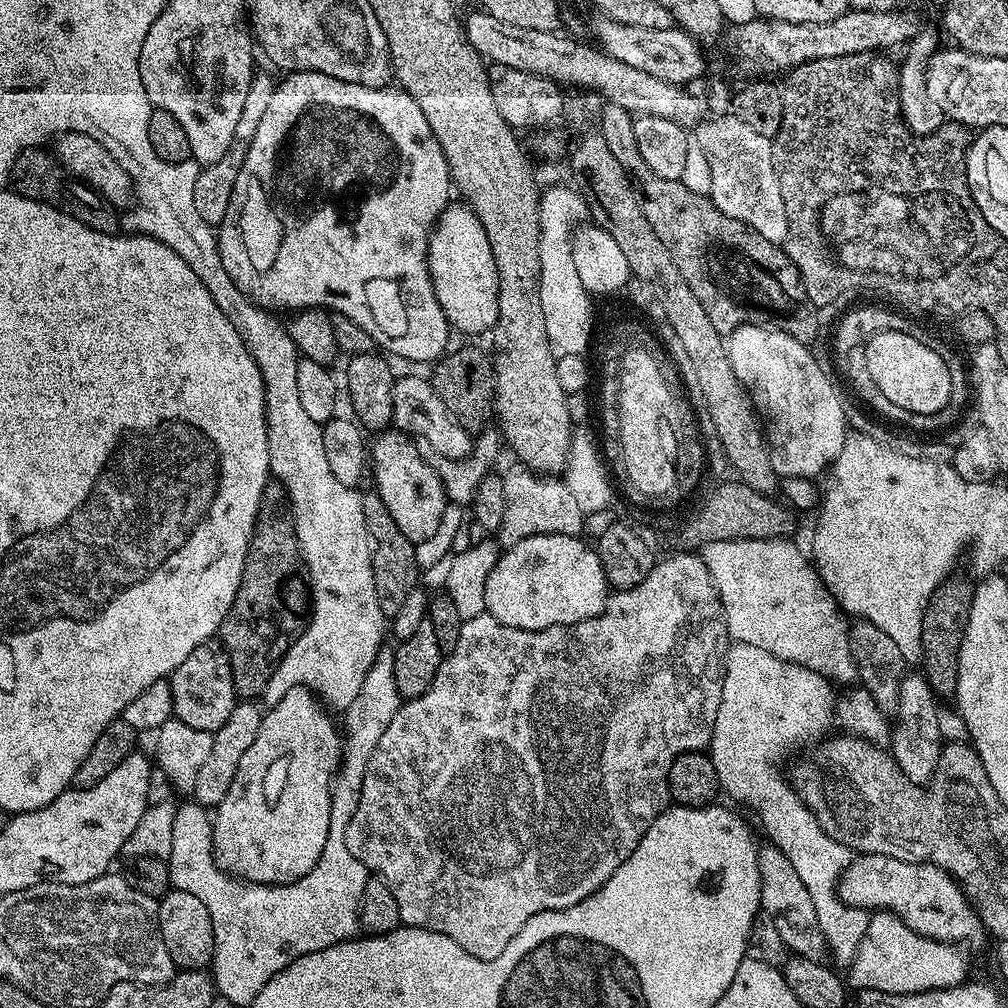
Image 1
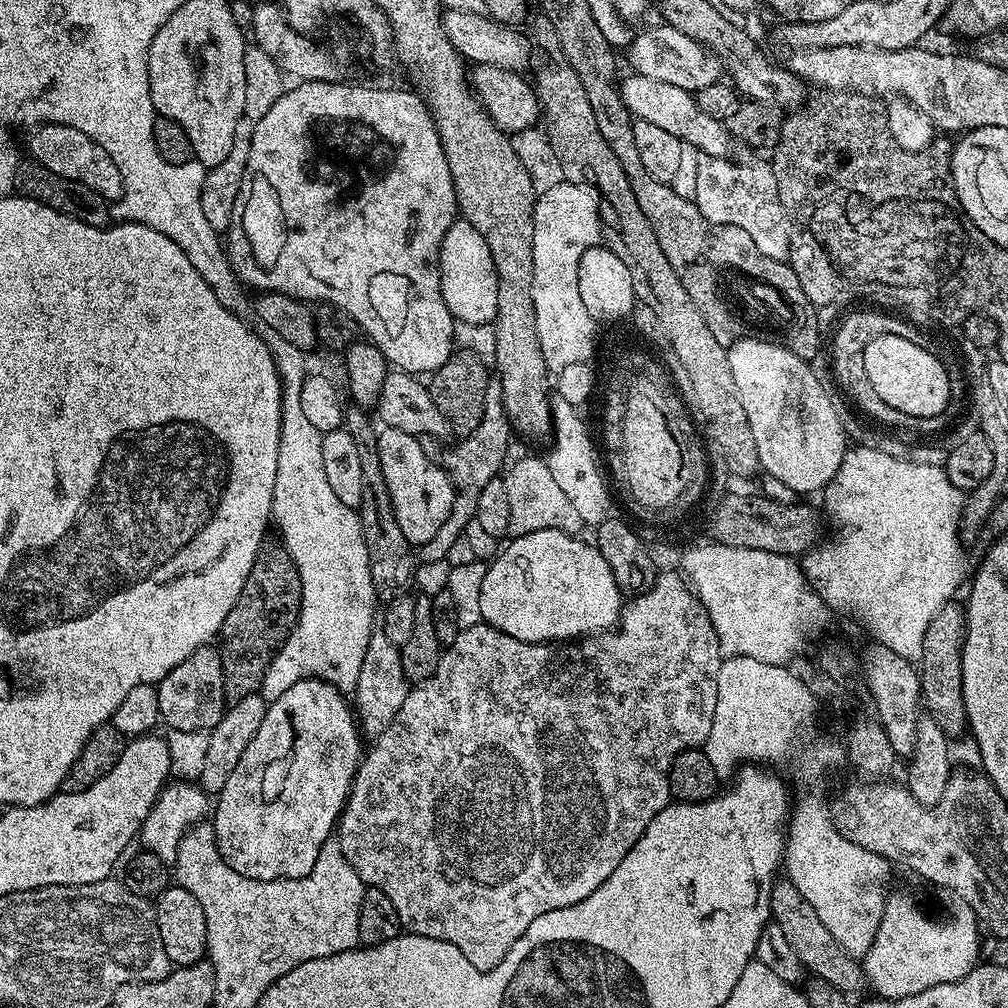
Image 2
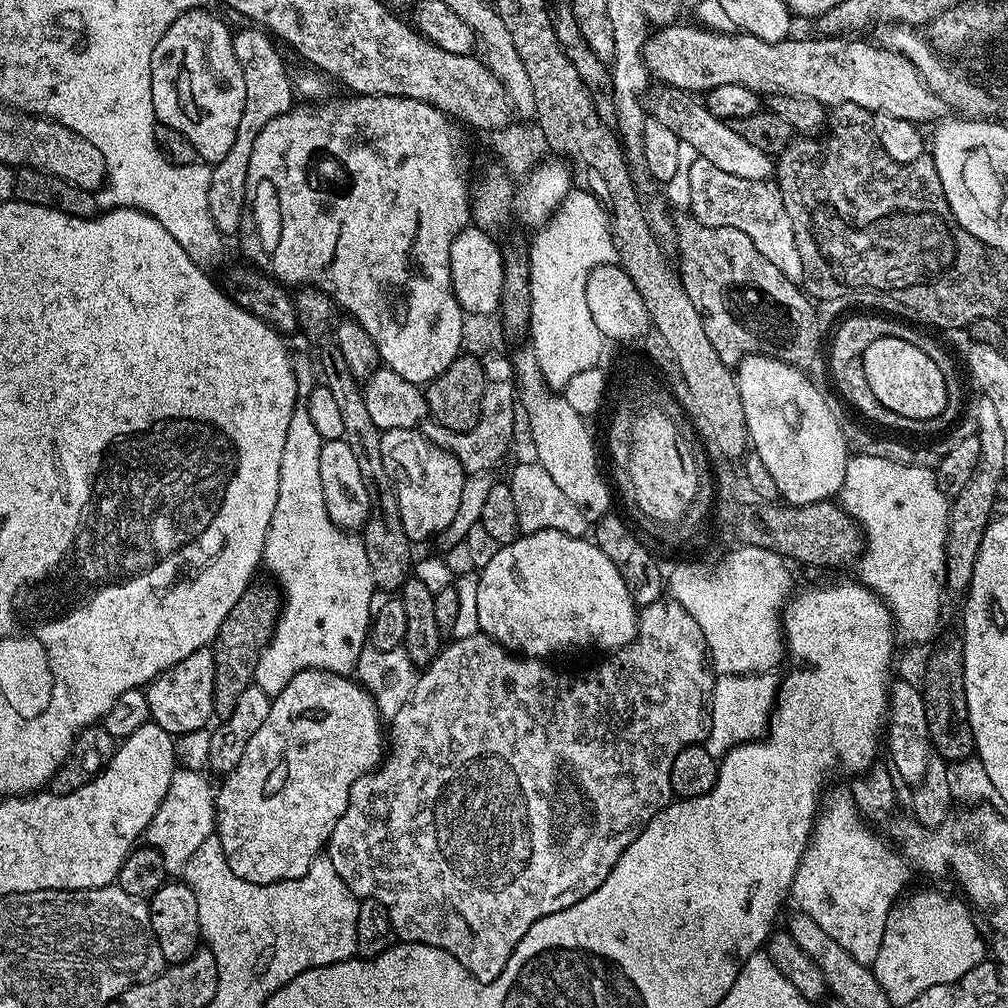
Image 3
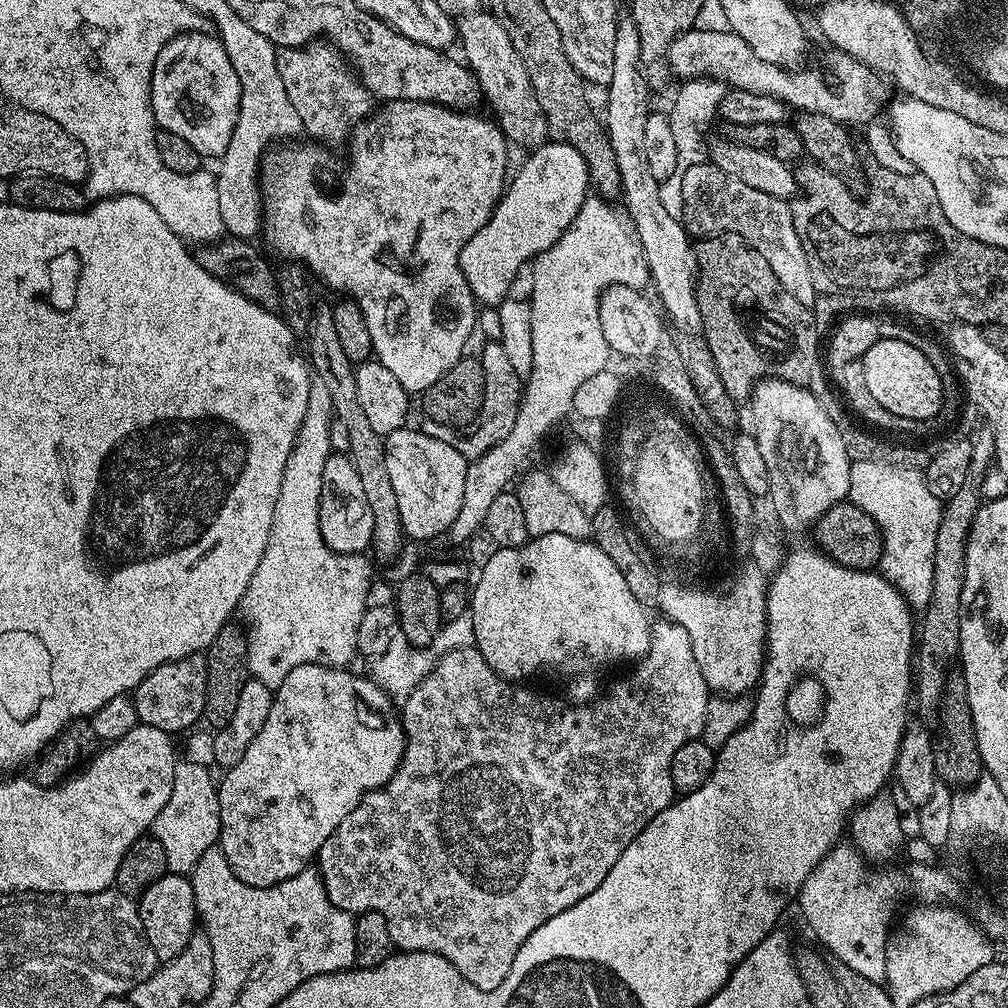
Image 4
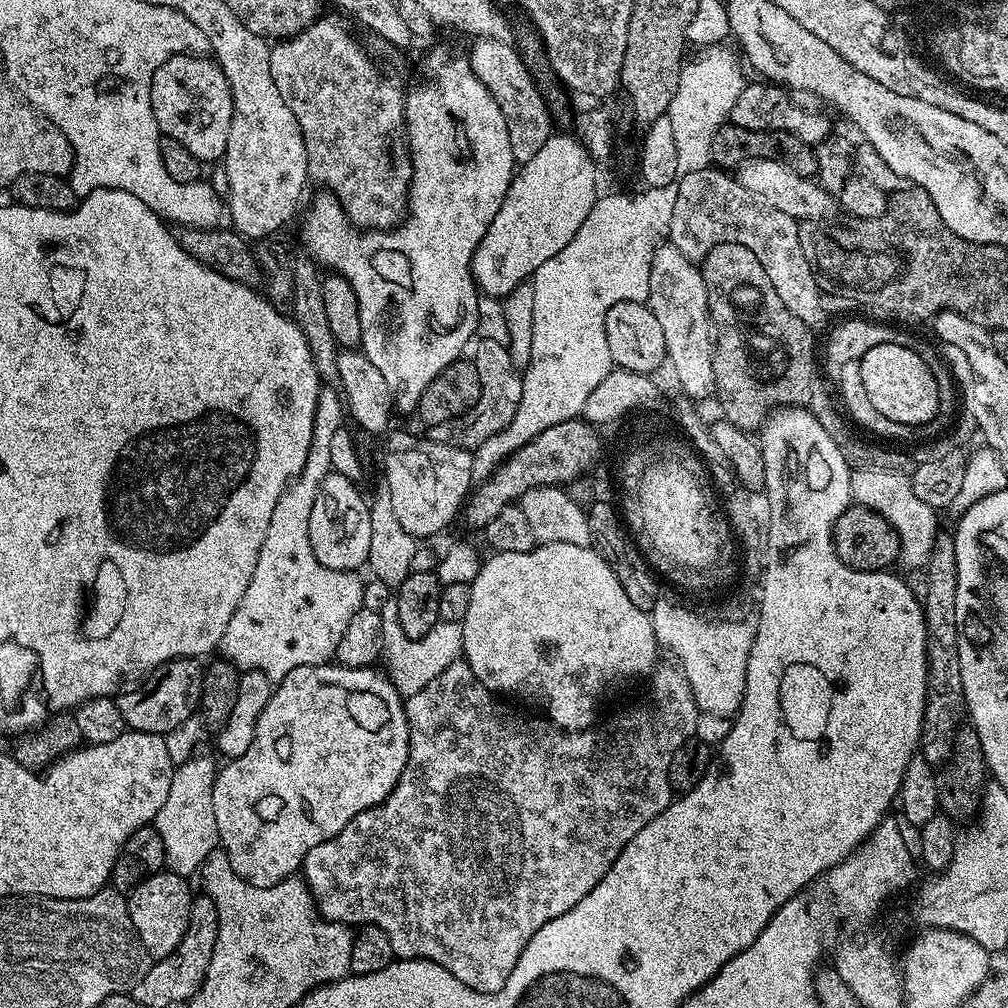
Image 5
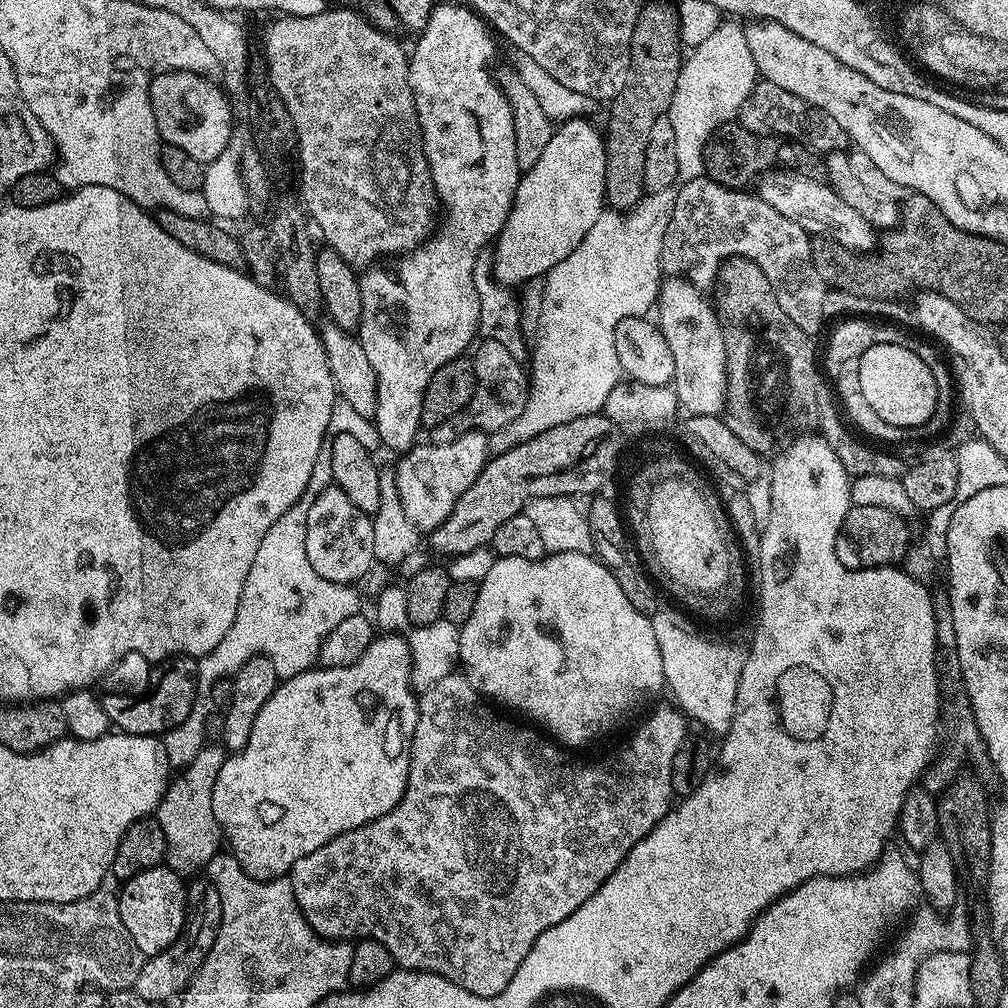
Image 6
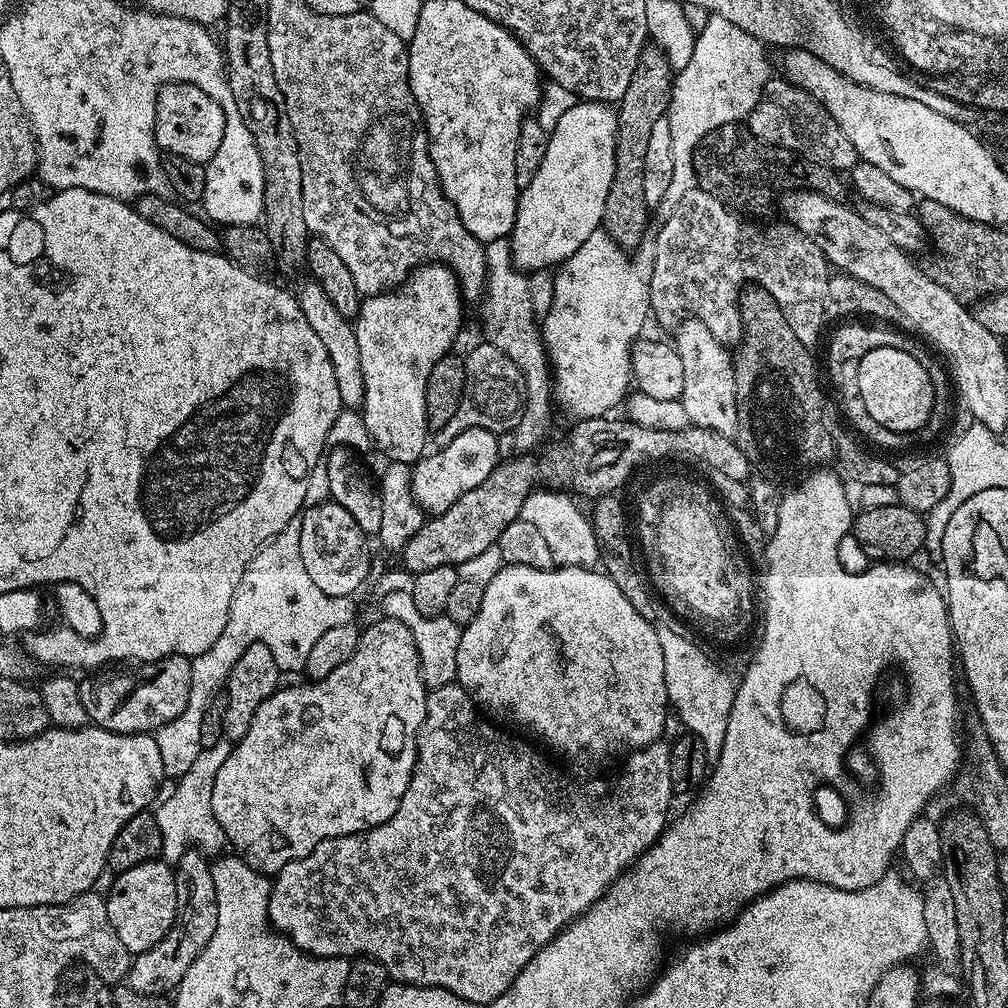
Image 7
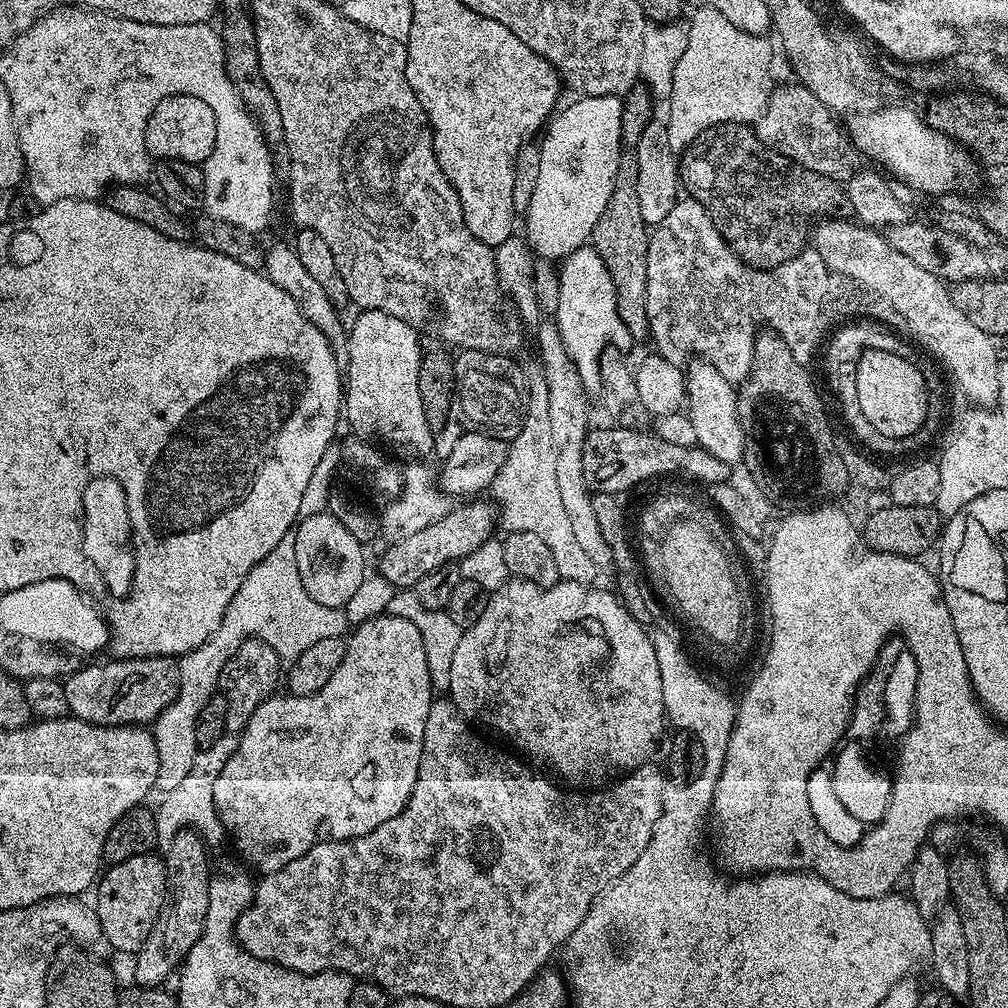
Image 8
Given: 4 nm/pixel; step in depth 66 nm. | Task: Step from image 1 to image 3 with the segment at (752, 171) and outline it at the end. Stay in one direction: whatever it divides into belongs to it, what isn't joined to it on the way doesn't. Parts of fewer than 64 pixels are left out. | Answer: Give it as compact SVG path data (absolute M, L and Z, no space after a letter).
M699 158L693 159L693 161L693 164L689 168L687 165L686 168L686 176L688 172L688 200L692 203L691 215L706 226L715 228L730 226L734 230L742 230L742 234L746 234L746 238L750 238L750 242L754 242L754 246L758 246L758 254L762 254L762 258L770 258L770 262L774 262L774 266L778 266L778 270L782 270L782 274L786 274L786 278L797 282L803 281L803 262L798 252L798 246L794 242L794 226L787 214L784 213L784 203L779 187L766 180L734 178L734 174L726 174L726 170L718 170L718 166L714 166L714 162L706 162Z

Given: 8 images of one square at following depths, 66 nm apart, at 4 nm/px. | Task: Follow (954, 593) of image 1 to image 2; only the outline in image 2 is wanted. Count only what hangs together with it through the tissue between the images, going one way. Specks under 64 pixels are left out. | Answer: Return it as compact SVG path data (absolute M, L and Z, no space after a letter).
M949 602L934 614L930 626L926 626L926 638L922 638L922 658L918 661L920 671L920 694L923 707L928 707L927 715L936 720L938 726L948 738L954 738L960 731L965 731L964 691L962 690L962 654L966 642L968 618L963 607L956 602Z

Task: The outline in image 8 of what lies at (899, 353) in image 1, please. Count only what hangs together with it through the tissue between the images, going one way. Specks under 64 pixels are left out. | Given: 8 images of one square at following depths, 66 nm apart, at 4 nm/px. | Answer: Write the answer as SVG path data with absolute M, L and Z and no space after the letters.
M874 349L864 352L856 366L858 401L870 426L889 438L904 439L914 434L922 426L928 410L928 390L918 364Z

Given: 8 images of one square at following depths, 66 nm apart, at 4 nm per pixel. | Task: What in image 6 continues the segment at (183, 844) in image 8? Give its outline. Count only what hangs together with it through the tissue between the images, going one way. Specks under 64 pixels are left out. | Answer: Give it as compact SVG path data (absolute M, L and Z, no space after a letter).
M207 878L196 880L193 884L191 881L187 890L186 918L180 937L170 946L166 946L166 950L147 957L142 970L138 970L134 991L142 994L142 998L167 1002L171 996L179 997L214 946L214 938L222 922L222 898L218 898L218 890Z

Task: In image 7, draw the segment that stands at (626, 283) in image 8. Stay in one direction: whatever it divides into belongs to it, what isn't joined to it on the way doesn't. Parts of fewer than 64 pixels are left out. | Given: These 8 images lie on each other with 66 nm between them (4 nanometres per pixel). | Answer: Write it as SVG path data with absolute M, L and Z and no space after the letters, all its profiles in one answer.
M656 46L645 47L639 56L638 66L630 78L630 86L626 86L626 94L618 101L616 108L616 153L614 154L614 182L610 182L610 194L606 194L606 210L604 211L603 231L609 238L625 250L632 250L645 239L648 228L648 212L650 206L642 194L642 174L646 170L646 141L650 138L650 130L654 122L662 118L668 111L668 103L672 97L674 74L664 53Z

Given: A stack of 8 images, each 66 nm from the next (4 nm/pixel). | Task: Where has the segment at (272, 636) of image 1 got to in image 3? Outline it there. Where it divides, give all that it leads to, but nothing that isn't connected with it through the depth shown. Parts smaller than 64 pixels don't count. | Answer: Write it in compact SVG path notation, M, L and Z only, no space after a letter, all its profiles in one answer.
M258 584L250 586L242 594L242 598L238 598L234 610L226 614L226 622L222 622L211 645L214 654L214 698L216 699L214 713L221 721L230 718L242 690L253 687L260 655L264 653L264 647L271 640L272 632L276 629L276 620L280 617L281 593L275 587L272 589L264 584Z

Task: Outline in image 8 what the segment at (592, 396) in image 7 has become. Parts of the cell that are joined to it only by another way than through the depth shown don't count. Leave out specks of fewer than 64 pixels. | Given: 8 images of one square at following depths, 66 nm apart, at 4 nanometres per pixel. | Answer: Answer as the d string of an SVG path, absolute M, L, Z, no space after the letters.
M591 246L574 250L564 257L558 273L558 308L554 315L556 329L584 387L589 390L599 389L600 357L609 346L624 350L627 349L627 344L633 343L632 335L619 314L616 287L610 278L606 262L602 262L596 249Z

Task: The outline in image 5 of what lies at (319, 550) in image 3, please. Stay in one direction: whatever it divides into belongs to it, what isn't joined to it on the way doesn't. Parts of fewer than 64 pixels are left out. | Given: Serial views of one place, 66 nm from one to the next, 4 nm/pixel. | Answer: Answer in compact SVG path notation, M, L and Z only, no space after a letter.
M332 386L321 387L318 410L314 414L314 438L310 442L310 454L306 454L306 466L302 466L299 476L289 483L282 498L278 498L278 506L274 506L274 514L270 514L270 526L266 526L266 538L262 538L262 550L258 554L254 574L250 574L250 586L246 586L246 594L242 594L242 602L238 602L230 618L230 626L226 626L226 634L222 634L218 645L219 655L236 668L262 672L274 682L286 678L286 674L298 666L329 663L336 655L338 642L342 642L342 634L346 634L346 626L350 626L350 618L354 618L356 611L365 603L364 584L359 575L322 566L314 556L308 533L310 510L314 510L316 497L314 490L322 486L322 478L326 478L332 467L330 442L334 434L345 427L344 416L346 420L346 404L341 393Z

